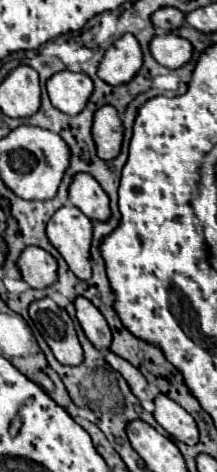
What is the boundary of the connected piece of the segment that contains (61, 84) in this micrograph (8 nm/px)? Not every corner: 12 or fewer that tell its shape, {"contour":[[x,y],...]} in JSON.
{"contour":[[61,71],[47,81],[51,103],[79,115],[93,93],[85,73]]}

